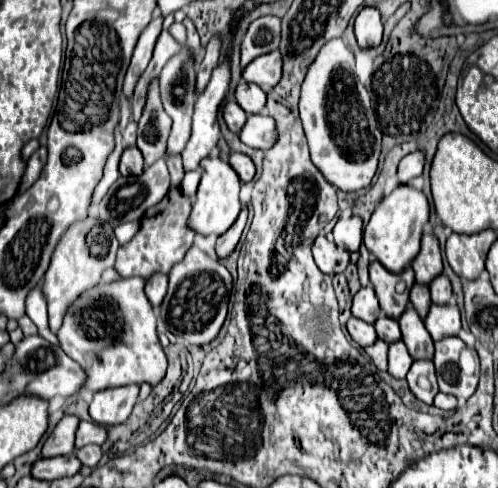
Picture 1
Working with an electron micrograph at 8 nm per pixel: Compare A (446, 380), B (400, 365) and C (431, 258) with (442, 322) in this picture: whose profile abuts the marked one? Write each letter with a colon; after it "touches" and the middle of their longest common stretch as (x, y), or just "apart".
A: touches (447, 335)
B: apart
C: apart

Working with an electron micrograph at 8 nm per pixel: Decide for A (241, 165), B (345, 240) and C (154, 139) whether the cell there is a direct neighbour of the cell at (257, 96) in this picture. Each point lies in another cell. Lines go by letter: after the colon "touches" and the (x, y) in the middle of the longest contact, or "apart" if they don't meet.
A: apart
B: apart
C: apart

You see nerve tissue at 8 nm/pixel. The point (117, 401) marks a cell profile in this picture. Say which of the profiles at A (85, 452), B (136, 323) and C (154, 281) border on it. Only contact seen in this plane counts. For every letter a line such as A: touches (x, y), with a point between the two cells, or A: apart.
A: apart
B: touches (116, 386)
C: apart

